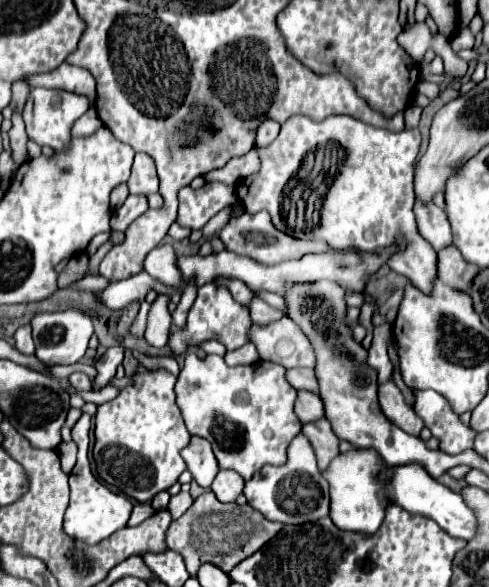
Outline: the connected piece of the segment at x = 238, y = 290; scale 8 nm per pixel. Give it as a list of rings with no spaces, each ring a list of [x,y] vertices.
[[[216,281],[216,283],[224,283],[224,285],[228,285],[228,289],[232,289],[232,295],[236,297],[236,301],[242,301],[244,305],[248,305],[250,303],[250,299],[252,299],[252,291],[242,283],[242,281]]]

